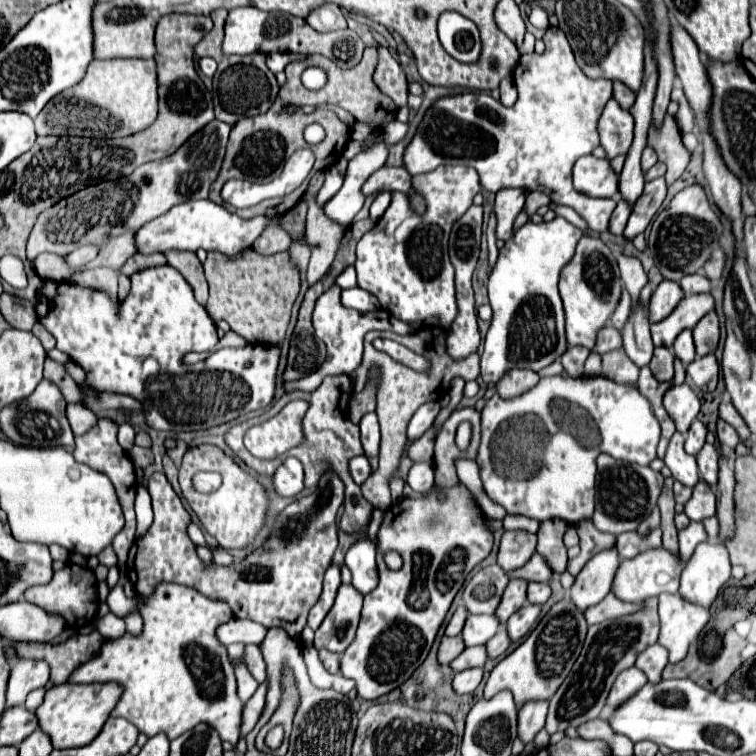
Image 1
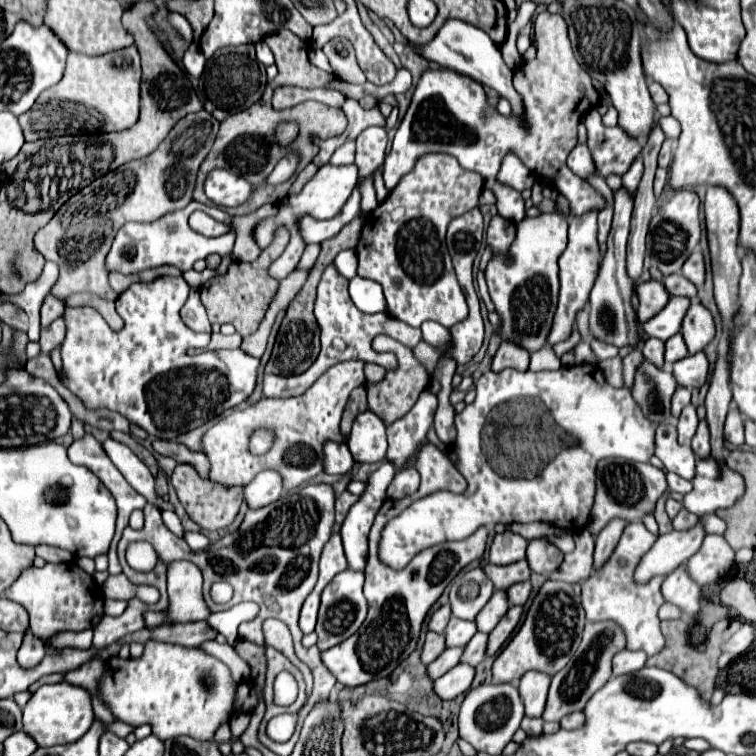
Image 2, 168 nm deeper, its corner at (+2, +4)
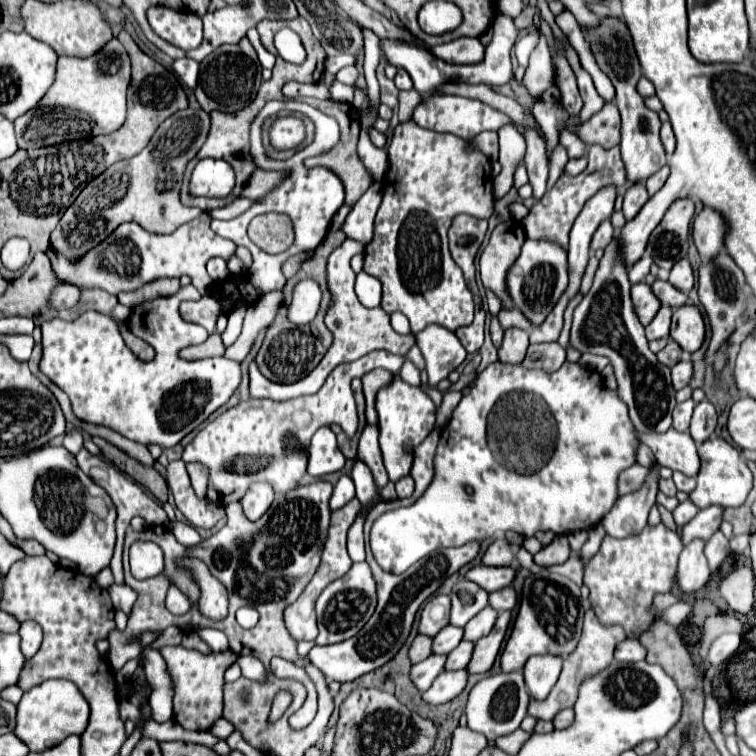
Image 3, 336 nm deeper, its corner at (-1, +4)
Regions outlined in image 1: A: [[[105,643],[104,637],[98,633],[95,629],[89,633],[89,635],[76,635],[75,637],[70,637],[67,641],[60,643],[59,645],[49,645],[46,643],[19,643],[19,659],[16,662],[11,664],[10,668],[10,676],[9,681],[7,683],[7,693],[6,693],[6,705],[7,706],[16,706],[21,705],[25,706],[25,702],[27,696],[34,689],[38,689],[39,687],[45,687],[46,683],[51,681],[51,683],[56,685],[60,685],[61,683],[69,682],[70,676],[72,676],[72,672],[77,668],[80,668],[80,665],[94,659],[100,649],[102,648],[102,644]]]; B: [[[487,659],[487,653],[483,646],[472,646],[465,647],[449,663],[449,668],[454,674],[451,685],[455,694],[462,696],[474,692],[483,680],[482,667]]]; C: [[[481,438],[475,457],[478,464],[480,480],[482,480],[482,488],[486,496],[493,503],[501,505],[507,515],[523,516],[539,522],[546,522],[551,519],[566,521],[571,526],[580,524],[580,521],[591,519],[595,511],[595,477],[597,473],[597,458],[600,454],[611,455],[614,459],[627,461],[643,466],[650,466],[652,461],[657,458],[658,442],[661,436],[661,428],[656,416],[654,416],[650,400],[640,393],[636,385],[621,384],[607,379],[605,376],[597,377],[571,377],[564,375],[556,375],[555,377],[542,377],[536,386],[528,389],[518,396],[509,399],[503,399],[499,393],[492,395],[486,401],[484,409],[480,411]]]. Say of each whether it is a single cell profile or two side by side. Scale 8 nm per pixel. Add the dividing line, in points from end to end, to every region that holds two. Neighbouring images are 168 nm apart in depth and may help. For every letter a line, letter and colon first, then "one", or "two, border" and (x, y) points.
A: two, border (19, 658), (31, 657), (42, 659), (49, 667), (50, 679)
B: two, border (481, 668), (470, 667), (454, 674)
C: one

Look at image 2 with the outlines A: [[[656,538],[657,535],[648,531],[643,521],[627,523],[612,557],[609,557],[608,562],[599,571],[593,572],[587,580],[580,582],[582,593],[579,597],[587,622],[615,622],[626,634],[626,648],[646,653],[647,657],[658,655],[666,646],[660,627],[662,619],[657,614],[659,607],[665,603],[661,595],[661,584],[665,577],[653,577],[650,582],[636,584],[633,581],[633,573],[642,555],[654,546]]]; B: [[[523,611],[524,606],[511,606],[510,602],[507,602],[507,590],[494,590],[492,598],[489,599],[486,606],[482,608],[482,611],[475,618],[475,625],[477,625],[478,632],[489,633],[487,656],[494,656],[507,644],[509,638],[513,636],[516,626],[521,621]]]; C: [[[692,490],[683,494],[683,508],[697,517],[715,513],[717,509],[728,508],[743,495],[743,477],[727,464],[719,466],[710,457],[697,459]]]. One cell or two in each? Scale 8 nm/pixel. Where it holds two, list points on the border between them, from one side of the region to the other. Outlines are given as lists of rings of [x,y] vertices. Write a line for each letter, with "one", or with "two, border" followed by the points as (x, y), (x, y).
A: one
B: two, border (511, 606), (499, 620), (489, 633)
C: one

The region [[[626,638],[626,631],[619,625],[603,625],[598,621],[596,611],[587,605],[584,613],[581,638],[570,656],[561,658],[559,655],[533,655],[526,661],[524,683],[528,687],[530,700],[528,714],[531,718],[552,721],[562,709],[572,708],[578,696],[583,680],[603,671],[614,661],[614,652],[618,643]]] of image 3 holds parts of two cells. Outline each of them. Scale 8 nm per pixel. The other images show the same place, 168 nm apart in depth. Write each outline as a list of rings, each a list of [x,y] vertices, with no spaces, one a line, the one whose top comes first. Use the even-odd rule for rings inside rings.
[[[587,605],[584,613],[581,638],[578,645],[570,656],[564,657],[562,670],[559,674],[557,684],[551,688],[549,695],[545,699],[537,700],[530,698],[528,704],[528,714],[531,718],[538,720],[552,721],[562,709],[572,708],[578,696],[579,688],[583,680],[603,671],[614,661],[614,652],[618,643],[626,638],[626,631],[619,625],[603,625],[598,621],[596,611],[592,606]]]
[[[551,654],[529,657],[523,670],[524,683],[532,698],[542,700],[549,695],[551,688],[557,684],[563,660],[559,655]]]

